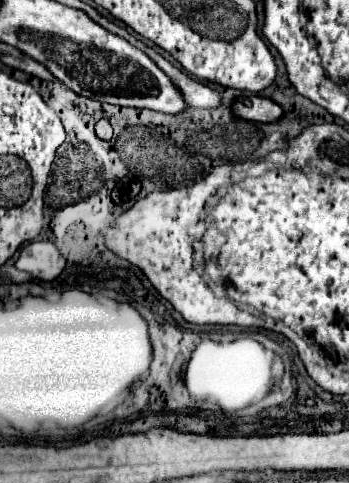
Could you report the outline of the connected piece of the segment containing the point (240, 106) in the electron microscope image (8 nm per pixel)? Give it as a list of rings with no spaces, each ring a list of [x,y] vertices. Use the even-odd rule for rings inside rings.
[[[256,94],[240,96],[238,102],[232,106],[232,110],[236,116],[252,122],[278,122],[284,118],[284,110],[276,102]]]

